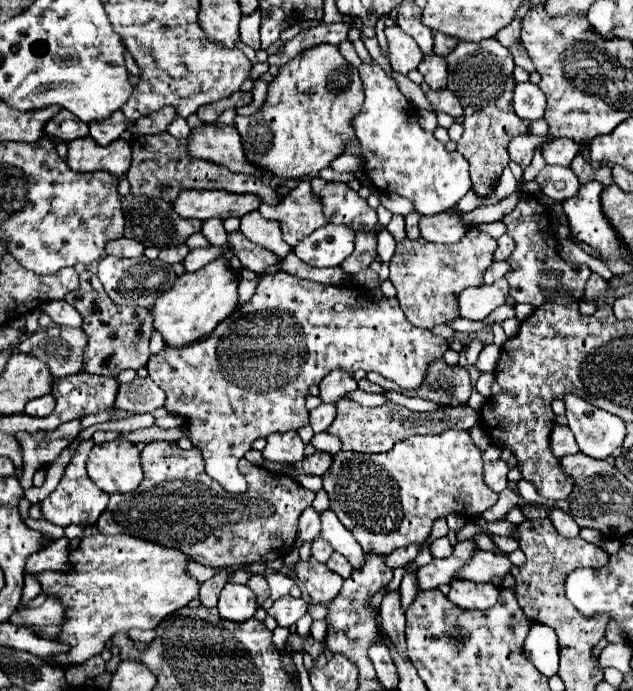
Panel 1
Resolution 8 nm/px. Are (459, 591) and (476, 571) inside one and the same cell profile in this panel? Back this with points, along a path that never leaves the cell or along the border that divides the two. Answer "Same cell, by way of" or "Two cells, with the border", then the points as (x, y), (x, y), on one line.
Two cells, with the border (454, 578), (466, 579), (475, 583), (491, 582), (493, 585), (501, 586)

